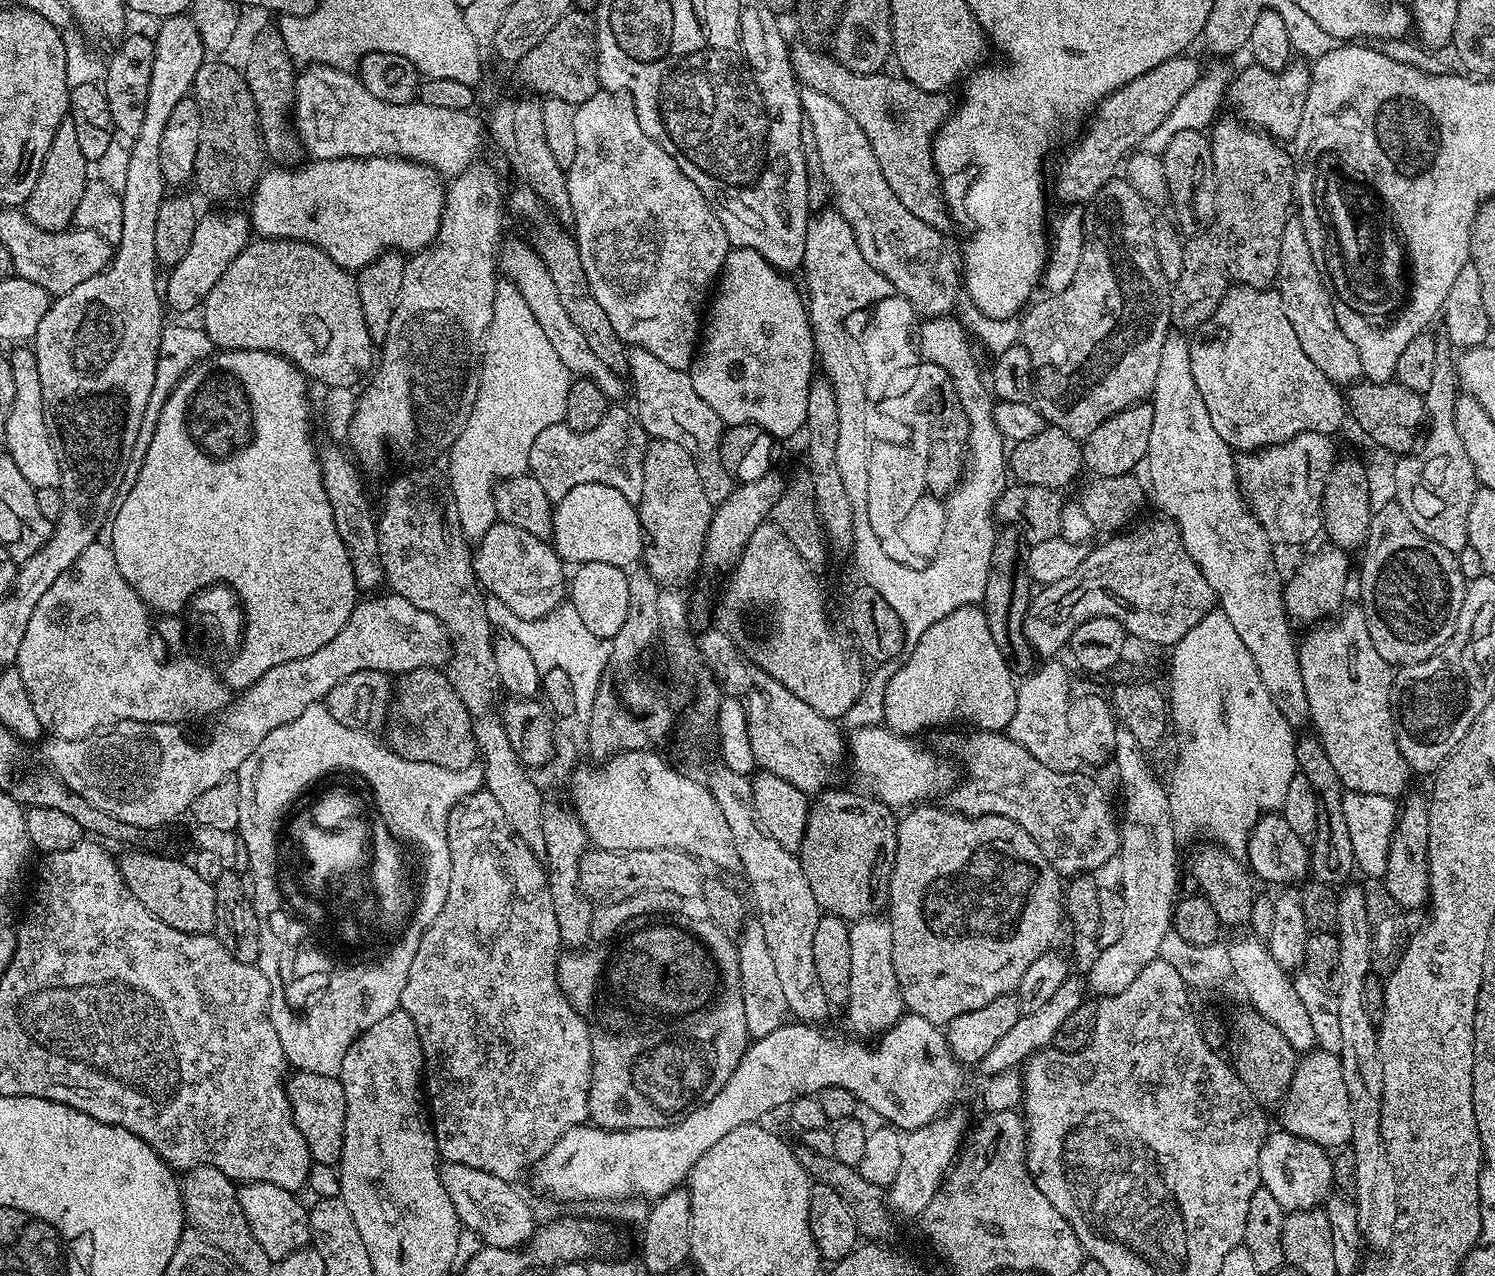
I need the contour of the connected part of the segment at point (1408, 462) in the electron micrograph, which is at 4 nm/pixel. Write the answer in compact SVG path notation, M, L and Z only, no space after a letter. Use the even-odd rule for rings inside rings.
M1447 338L1437 339L1434 375L1430 378L1430 386L1422 395L1426 435L1419 447L1397 459L1400 461L1392 472L1392 488L1396 491L1394 500L1400 505L1406 518L1414 522L1417 530L1426 534L1426 538L1458 554L1463 548L1468 547L1466 514L1476 493L1478 481L1474 474L1474 466L1466 455L1466 446L1462 446L1462 438L1458 438L1458 428L1454 422L1458 381L1454 346Z

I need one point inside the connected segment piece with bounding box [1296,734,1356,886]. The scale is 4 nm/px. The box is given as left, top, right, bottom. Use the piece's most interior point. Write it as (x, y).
(1332, 859)

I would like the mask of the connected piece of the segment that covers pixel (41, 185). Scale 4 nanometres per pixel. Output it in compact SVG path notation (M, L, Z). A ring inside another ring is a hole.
M66 118L54 134L54 142L50 142L50 150L38 174L38 182L34 182L34 190L22 206L22 211L28 215L30 222L34 222L34 226L42 226L42 230L47 232L65 231L76 219L78 202L90 179L88 168L90 161L78 146L78 133L74 131L74 122L71 118Z

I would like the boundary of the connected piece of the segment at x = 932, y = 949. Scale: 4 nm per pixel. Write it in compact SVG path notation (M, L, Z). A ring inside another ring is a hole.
M916 806L905 811L903 813L905 816L902 816L896 829L898 846L894 853L888 883L888 892L890 897L892 896L892 916L890 915L892 961L907 1011L928 1019L930 1023L947 1026L951 1020L958 1018L958 1014L966 1014L970 1010L982 1010L982 1006L994 1002L994 998L1015 993L1022 974L1030 970L1030 962L1034 962L1034 958L1038 958L1053 947L1052 939L1060 928L1060 916L1062 920L1062 877L1054 870L1054 866L1050 866L1050 862L1044 857L1034 838L1030 838L1030 834L1026 834L1026 830L1022 830L1022 826L1018 826L1010 818L964 816L944 806L928 807L932 806Z

